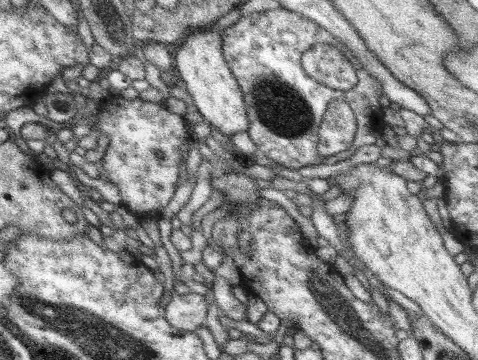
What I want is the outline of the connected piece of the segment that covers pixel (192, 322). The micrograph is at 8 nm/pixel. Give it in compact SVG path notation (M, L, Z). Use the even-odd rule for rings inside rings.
M172 292L163 307L164 317L171 326L188 333L194 332L204 325L209 305L203 295Z

